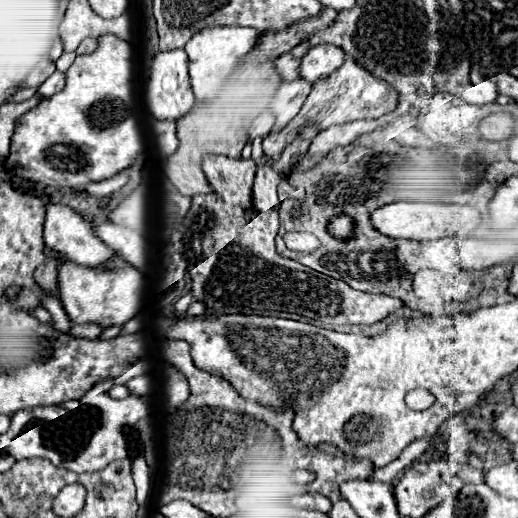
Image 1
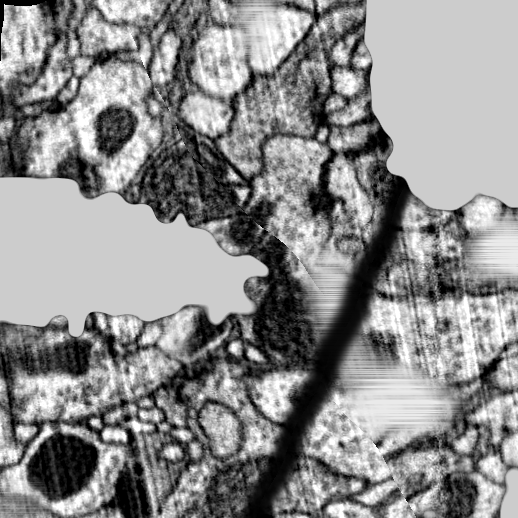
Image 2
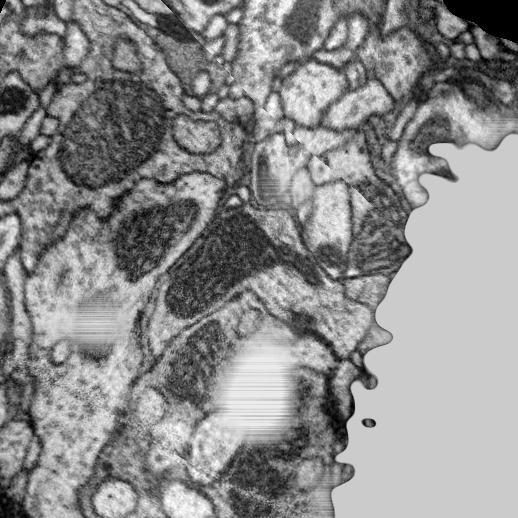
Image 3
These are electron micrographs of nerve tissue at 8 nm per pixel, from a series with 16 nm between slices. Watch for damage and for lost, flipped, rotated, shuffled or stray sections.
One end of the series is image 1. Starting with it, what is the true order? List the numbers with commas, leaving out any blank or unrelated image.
1, 3, 2

